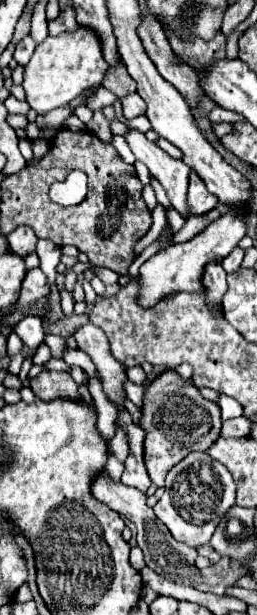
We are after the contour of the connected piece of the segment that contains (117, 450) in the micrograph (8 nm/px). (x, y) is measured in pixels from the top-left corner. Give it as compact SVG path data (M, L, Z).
M115 423L115 425L117 425L115 435L107 441L107 447L109 447L109 451L123 463L123 461L127 461L129 445L127 445L127 437L125 437L125 433L123 433L123 427L121 427L119 423Z

